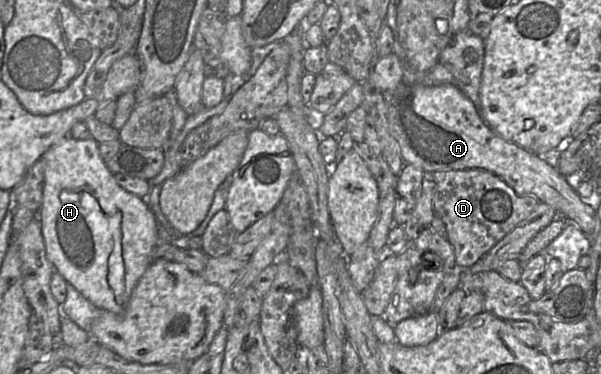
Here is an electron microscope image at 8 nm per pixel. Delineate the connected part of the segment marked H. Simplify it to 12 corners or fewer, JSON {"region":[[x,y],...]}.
{"region":[[92,137],[44,161],[46,255],[122,314],[157,220]]}

